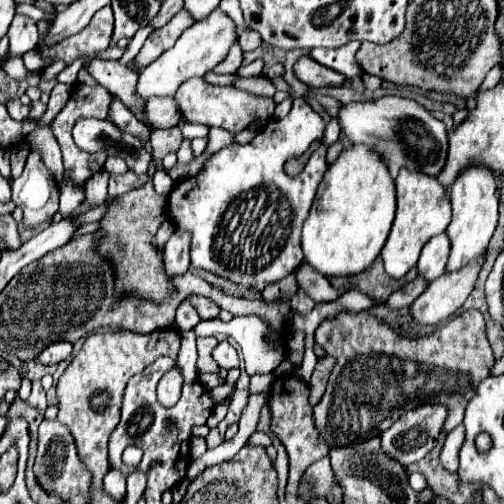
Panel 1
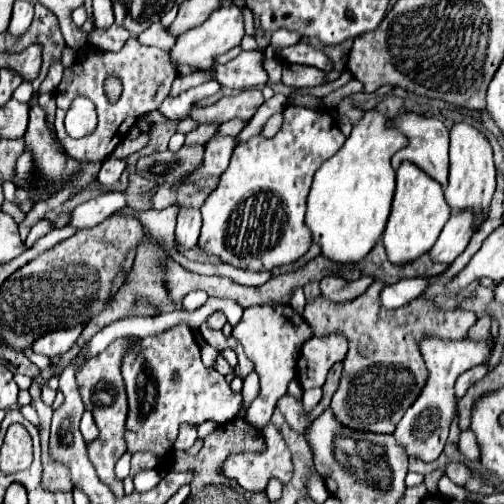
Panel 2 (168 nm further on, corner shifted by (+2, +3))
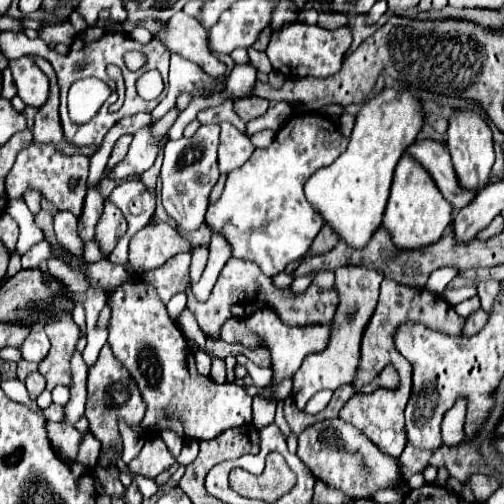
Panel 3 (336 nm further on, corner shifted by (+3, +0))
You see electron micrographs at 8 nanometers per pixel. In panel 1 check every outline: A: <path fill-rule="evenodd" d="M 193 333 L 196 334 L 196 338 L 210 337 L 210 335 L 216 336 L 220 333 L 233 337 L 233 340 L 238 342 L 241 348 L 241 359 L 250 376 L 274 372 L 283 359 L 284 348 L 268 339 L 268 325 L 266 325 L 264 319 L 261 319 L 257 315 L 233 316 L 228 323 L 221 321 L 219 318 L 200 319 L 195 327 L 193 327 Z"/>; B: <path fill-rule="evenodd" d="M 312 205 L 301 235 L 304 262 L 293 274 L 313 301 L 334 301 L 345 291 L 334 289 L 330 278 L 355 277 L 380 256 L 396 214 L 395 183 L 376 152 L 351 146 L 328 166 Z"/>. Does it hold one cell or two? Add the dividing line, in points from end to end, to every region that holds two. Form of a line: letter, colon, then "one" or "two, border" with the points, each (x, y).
A: one
B: two, border (304, 262), (316, 272), (328, 279)

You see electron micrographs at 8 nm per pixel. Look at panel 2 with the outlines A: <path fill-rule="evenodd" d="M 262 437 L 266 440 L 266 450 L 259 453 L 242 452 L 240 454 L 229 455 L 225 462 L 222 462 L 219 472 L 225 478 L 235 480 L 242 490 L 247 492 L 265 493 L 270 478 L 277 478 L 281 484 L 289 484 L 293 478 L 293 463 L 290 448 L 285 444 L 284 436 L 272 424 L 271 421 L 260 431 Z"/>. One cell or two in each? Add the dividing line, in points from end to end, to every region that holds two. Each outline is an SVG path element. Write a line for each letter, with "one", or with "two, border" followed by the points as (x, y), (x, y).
A: one

